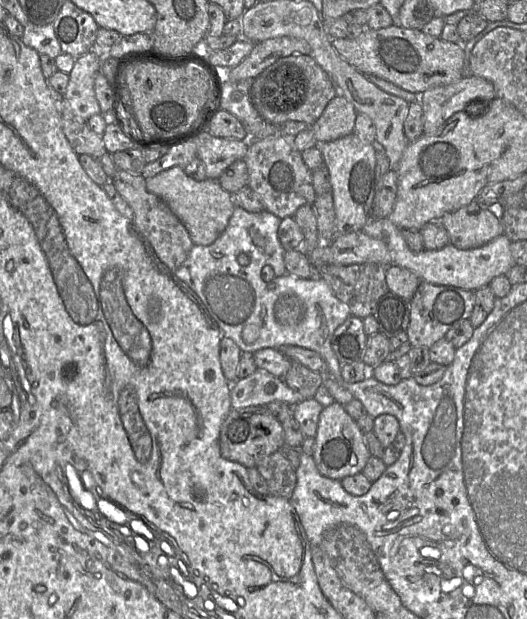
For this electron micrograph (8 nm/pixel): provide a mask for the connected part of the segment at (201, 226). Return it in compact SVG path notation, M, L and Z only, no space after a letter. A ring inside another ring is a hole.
M179 166L171 167L145 180L147 190L161 199L181 221L193 244L202 246L210 245L226 229L235 205L231 194L225 191L217 180L207 178L204 181L195 181L185 173L183 167Z

